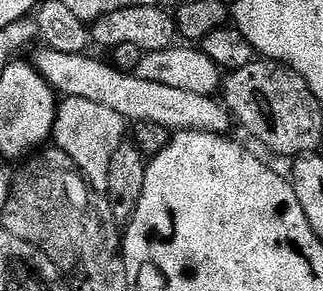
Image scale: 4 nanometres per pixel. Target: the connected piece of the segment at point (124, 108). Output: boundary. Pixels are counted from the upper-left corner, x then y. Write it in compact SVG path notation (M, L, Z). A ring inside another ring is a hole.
M40 46L40 51L33 56L33 62L43 72L48 83L63 97L81 97L85 101L97 101L97 105L105 105L105 109L113 109L128 124L152 122L154 125L167 127L171 133L181 131L213 131L216 133L230 132L233 120L230 111L218 98L201 93L189 93L188 90L173 89L172 86L157 84L156 81L143 80L130 71L116 67L114 62L102 63L94 59L91 53L74 55L73 53L55 52L49 46Z

